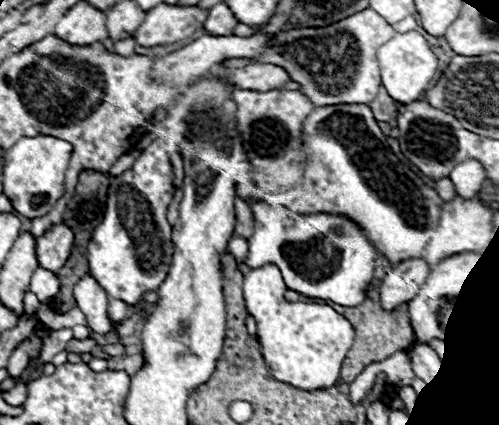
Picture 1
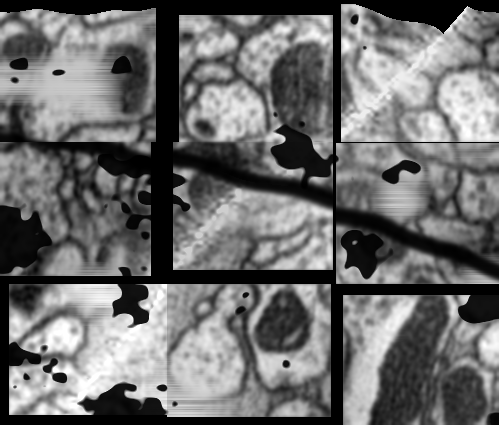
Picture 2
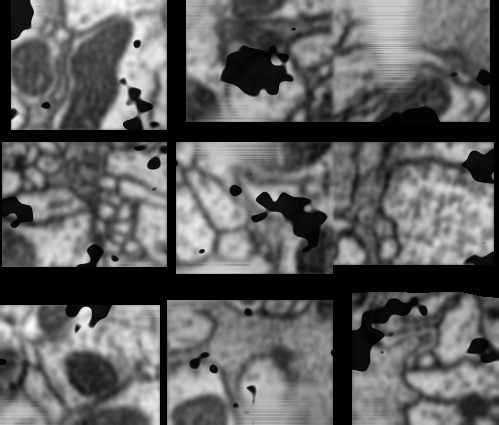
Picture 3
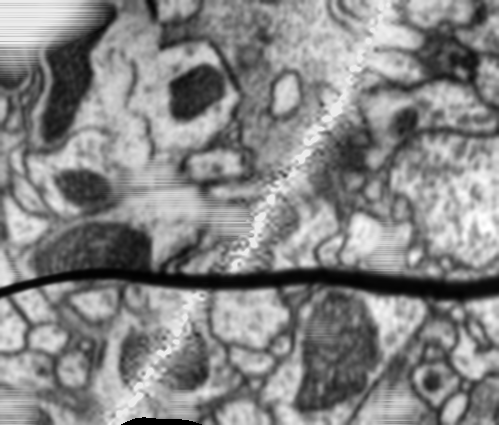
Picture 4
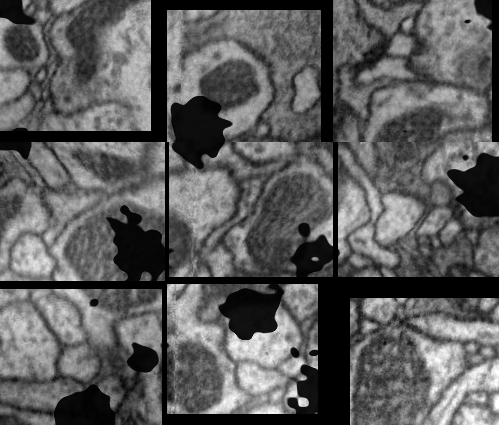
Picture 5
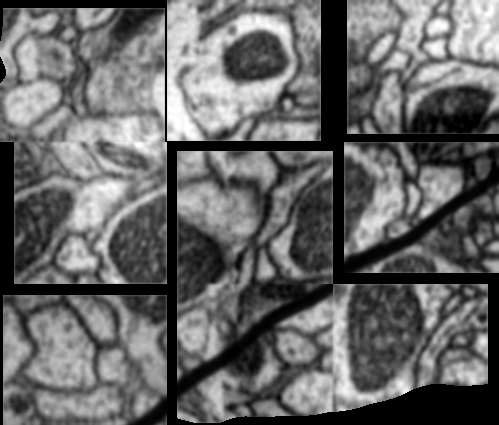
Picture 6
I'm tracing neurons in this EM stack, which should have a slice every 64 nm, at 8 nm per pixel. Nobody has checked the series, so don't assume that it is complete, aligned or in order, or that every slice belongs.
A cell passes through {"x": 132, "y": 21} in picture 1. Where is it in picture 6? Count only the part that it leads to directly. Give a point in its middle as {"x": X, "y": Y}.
{"x": 113, "y": 367}

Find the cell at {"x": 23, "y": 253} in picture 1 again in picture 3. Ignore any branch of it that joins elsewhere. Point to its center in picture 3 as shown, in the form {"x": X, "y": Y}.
{"x": 40, "y": 207}

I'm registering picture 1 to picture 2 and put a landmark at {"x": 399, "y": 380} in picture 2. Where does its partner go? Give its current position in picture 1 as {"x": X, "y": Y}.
{"x": 390, "y": 182}

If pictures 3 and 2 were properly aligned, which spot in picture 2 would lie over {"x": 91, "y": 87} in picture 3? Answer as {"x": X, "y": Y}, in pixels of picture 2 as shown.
{"x": 410, "y": 375}

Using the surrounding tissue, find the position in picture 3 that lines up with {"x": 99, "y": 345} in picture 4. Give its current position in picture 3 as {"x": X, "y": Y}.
{"x": 279, "y": 248}

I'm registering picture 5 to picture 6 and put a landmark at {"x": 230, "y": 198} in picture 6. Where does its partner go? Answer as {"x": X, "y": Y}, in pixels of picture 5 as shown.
{"x": 195, "y": 189}

